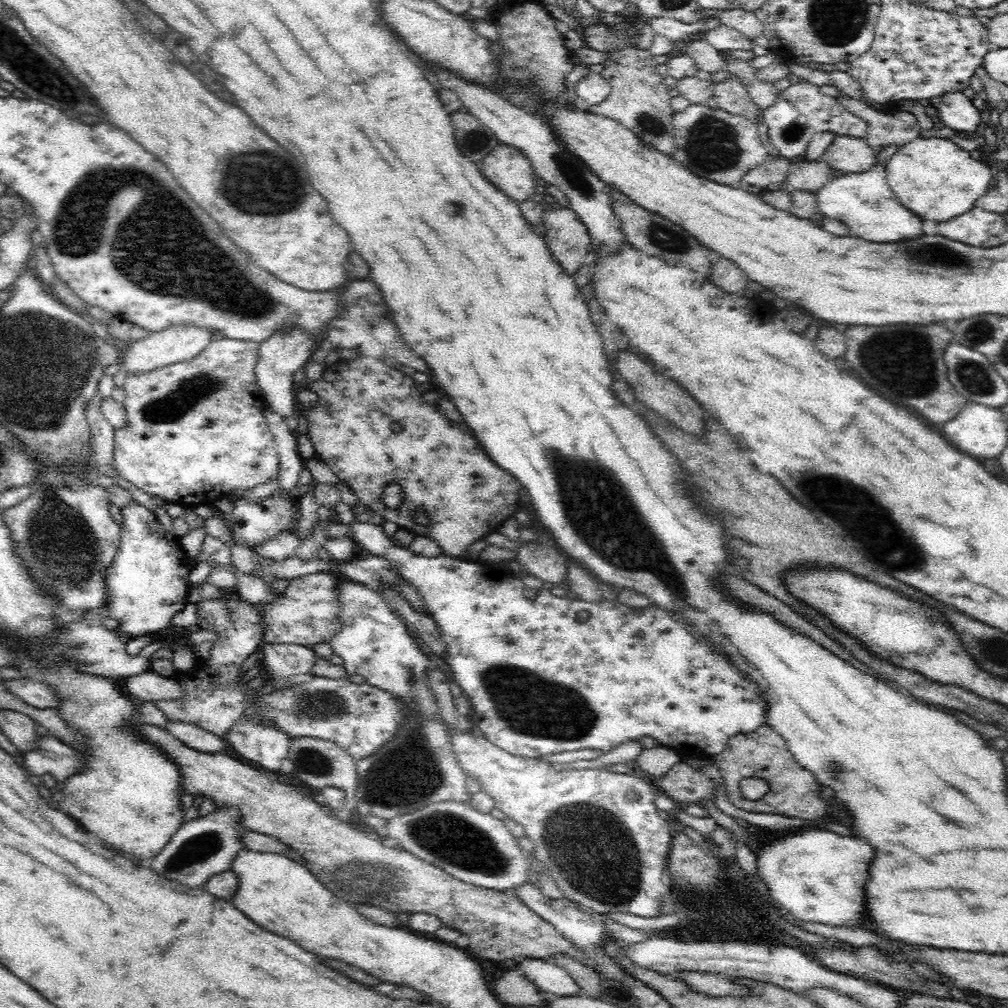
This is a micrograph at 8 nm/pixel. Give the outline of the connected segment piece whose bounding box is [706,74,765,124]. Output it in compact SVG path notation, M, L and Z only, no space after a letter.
M733 74L722 82L713 83L713 91L713 97L706 102L708 107L741 114L756 124L765 122L759 106L748 97L748 89Z

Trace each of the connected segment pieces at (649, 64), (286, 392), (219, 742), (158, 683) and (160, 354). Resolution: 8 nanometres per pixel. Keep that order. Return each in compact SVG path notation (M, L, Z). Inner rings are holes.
M634 43L609 52L603 62L601 75L610 83L611 92L602 102L586 105L586 111L622 123L648 147L673 157L677 149L673 129L675 111L670 106L670 88L662 81L663 76L658 74L656 66L658 62L654 55L648 49L636 47Z
M292 328L288 332L274 334L268 340L260 343L259 360L254 367L254 374L258 380L258 388L262 392L264 402L278 415L284 418L297 415L296 389L300 385L294 382L292 375L311 361L312 355L318 347L319 344L316 340L313 340L310 334L300 328Z
M168 720L165 728L180 742L198 752L216 754L224 750L224 741L219 736L200 728L196 724Z
M150 670L126 677L123 693L138 700L174 700L182 696L182 687L174 676L165 677Z
M172 325L166 330L151 333L148 338L132 342L130 347L124 349L121 367L128 376L132 373L150 372L164 365L191 360L208 347L208 344L212 342L212 336L214 333L208 328L201 328L198 325Z

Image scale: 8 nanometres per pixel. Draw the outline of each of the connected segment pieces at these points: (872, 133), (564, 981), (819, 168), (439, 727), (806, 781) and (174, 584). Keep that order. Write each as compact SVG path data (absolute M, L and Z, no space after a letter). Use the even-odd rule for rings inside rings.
M848 95L836 96L836 99L838 99L838 101L840 101L848 111L856 113L856 116L860 117L860 119L864 120L864 122L868 124L868 131L864 137L868 145L870 145L874 149L874 152L876 152L875 161L877 161L877 154L880 152L882 147L888 145L900 147L903 144L908 144L920 137L922 129L919 126L918 119L916 119L914 114L908 111L901 109L892 113L878 111L868 103L856 100Z
M521 958L518 968L526 978L540 990L552 994L552 997L569 997L583 994L583 990L570 974L562 967L541 958Z
M798 159L792 161L790 165L786 184L789 191L805 190L815 193L825 184L845 174L844 171L836 170L824 161L806 161Z
M341 578L337 590L337 600L341 603L342 628L340 628L340 634L336 634L330 640L333 653L343 658L343 667L348 677L358 674L365 679L366 683L397 696L409 714L388 742L385 742L370 756L357 761L357 801L372 806L370 815L386 820L392 820L392 818L408 814L408 812L416 812L416 810L420 810L428 804L436 804L436 802L470 801L473 794L466 789L468 775L460 767L458 757L450 743L448 724L442 719L438 701L434 699L432 689L428 688L428 683L426 683L426 670L435 668L434 663L428 659L426 654L422 653L415 641L413 631L406 627L403 619L390 608L387 600L376 590L375 586L367 586L360 582L354 583Z
M766 723L754 732L732 736L724 750L711 758L724 777L728 798L742 811L778 814L806 821L820 818L828 810L826 798L820 790L822 786L816 780L816 775L796 762L782 735ZM749 779L762 779L768 784L768 792L761 800L744 801L740 784Z
M138 502L120 509L124 518L120 526L120 548L104 577L108 587L107 602L100 612L102 616L119 620L116 630L130 638L158 636L171 624L172 617L189 603L192 564L181 547L180 538L166 531L154 512Z

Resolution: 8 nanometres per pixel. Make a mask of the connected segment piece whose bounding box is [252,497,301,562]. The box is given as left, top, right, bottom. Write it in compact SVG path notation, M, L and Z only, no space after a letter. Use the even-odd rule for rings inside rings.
M299 497L295 498L296 506L296 528L294 530L280 530L276 536L266 540L264 544L252 548L263 558L271 558L276 562L286 560L290 556L297 556L296 550L300 546L301 540L297 537L297 524L300 520Z

